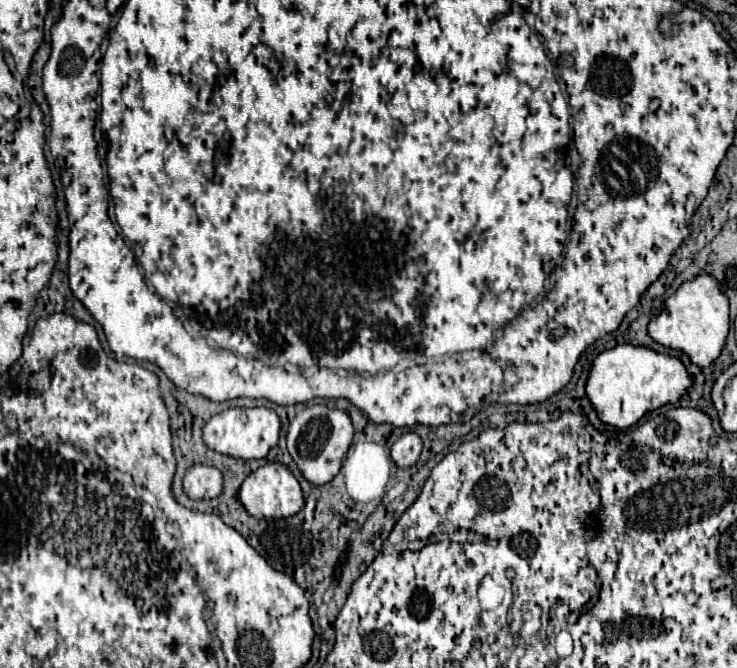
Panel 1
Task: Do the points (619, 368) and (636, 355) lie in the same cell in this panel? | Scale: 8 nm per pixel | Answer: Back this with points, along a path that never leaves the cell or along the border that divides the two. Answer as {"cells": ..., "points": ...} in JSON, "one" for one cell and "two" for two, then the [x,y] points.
{"cells":"one","points":[[628,365]]}

